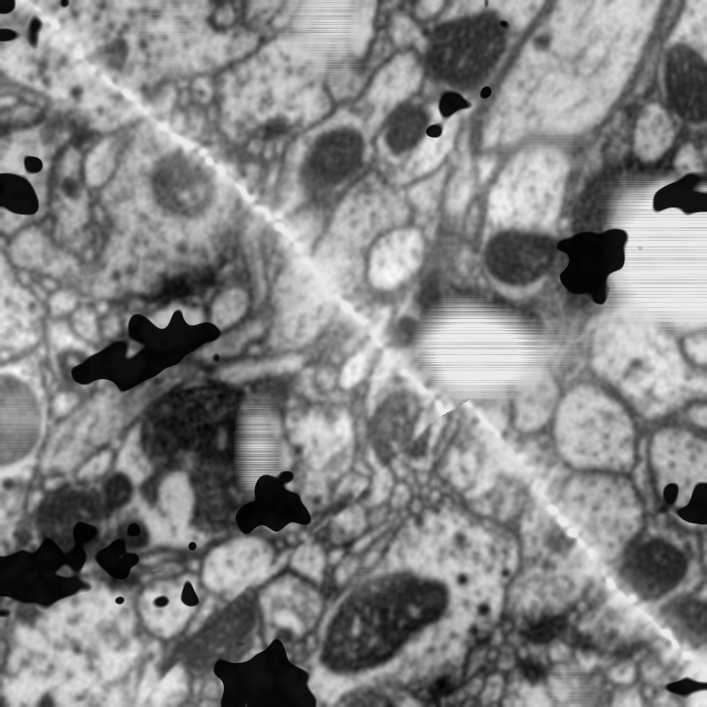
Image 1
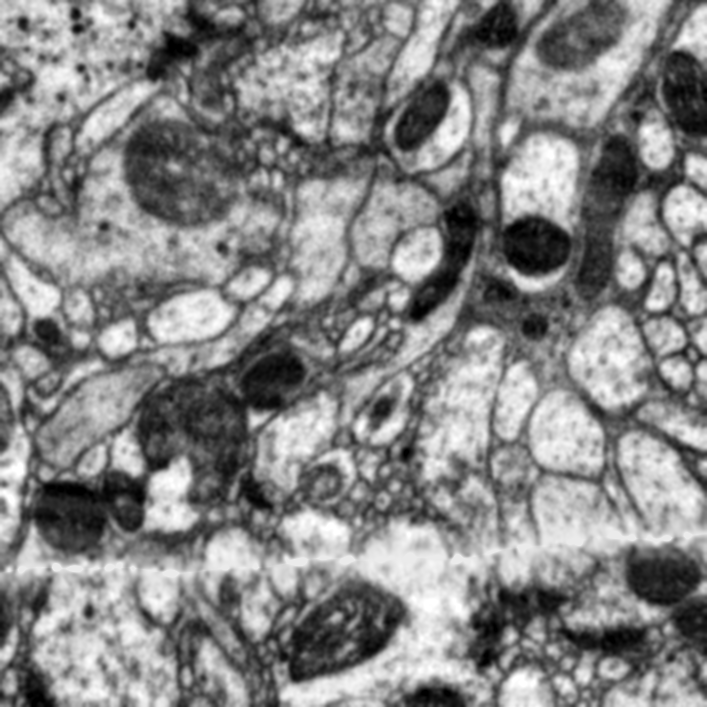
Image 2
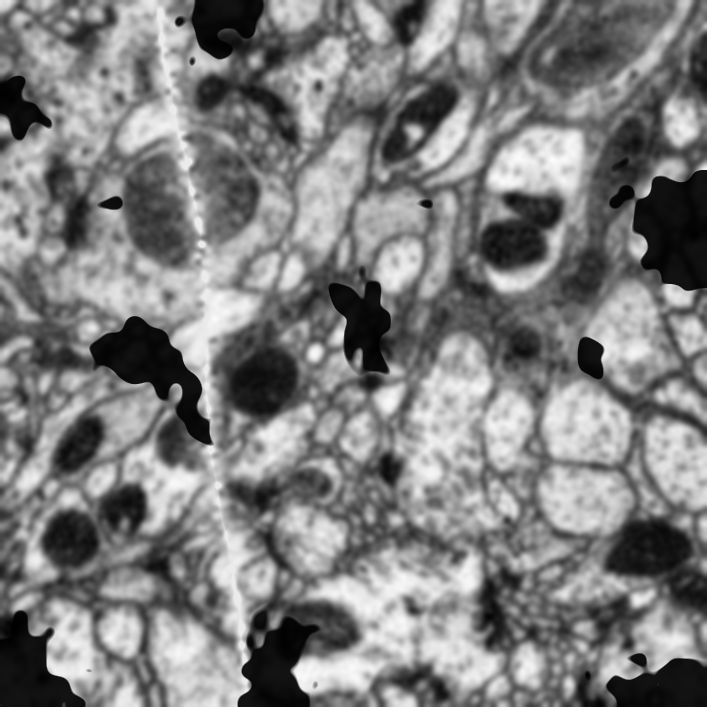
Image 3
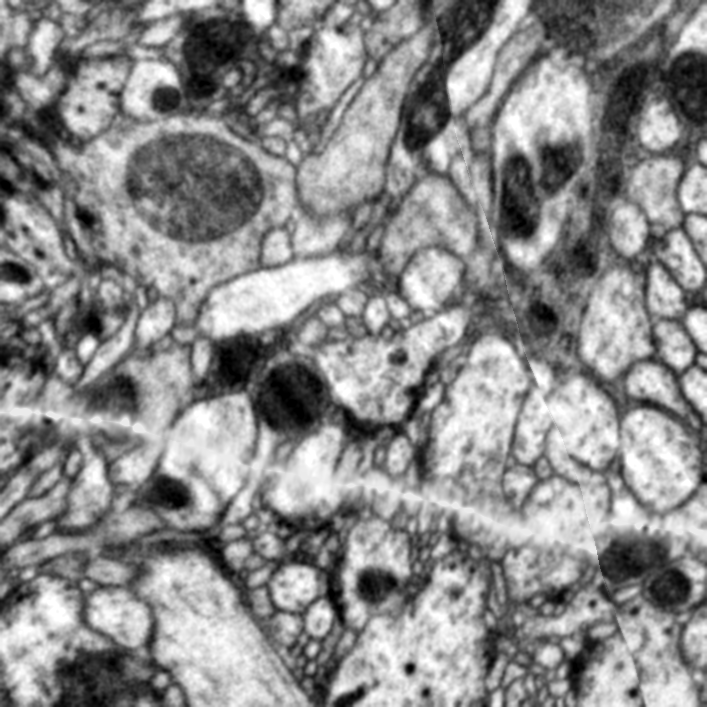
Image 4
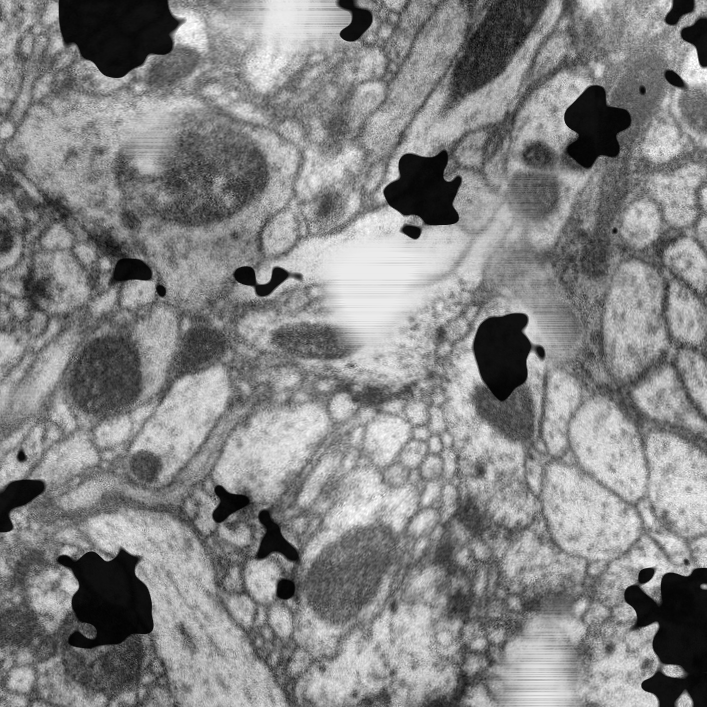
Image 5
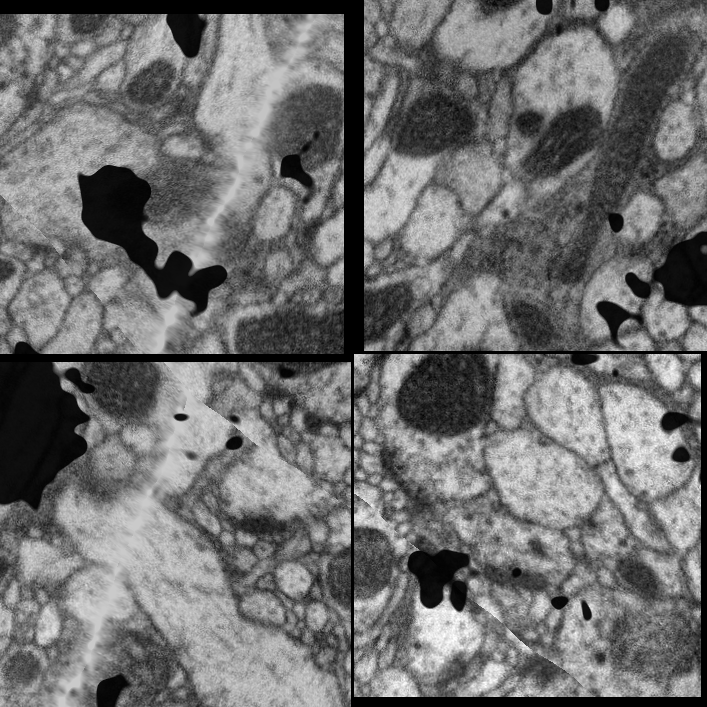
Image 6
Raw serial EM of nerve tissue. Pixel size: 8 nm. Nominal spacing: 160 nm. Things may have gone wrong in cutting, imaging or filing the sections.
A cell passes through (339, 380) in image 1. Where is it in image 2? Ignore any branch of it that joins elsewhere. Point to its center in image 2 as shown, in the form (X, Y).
(358, 332)

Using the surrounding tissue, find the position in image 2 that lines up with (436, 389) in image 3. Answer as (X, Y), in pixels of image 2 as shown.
(460, 363)

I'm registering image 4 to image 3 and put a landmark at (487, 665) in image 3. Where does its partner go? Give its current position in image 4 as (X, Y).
(485, 700)

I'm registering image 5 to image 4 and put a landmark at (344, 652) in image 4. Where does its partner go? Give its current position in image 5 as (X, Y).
(302, 645)

